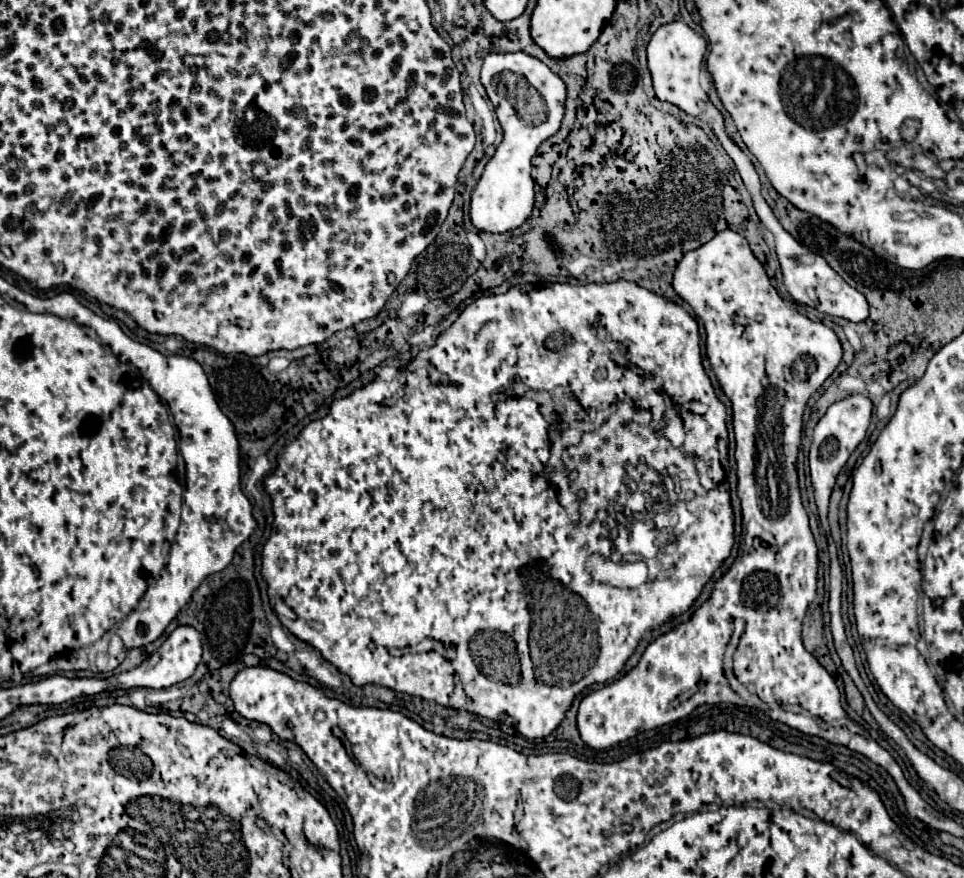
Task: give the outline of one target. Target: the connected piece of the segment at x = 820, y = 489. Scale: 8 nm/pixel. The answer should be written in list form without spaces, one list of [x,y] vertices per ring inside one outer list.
[[[850,395],[842,401],[836,401],[814,427],[814,437],[810,447],[810,475],[812,475],[812,487],[814,487],[822,527],[828,527],[830,493],[836,483],[836,477],[846,465],[852,451],[866,437],[870,419],[872,419],[872,401],[866,395]]]

